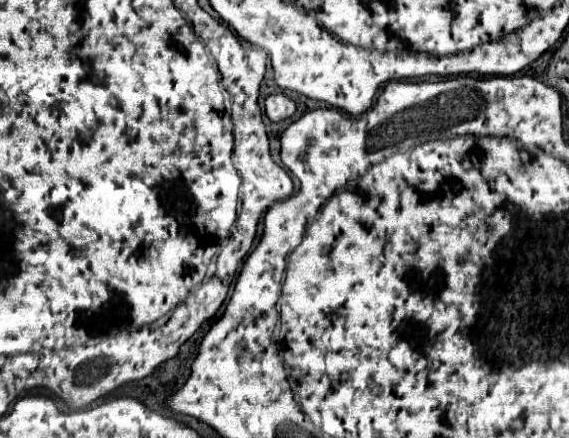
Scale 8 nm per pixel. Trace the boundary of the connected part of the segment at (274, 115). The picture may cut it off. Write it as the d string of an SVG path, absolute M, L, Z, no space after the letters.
M283 93L269 95L265 99L265 113L267 113L269 121L279 123L279 121L289 119L295 113L295 103L289 97L285 97Z

